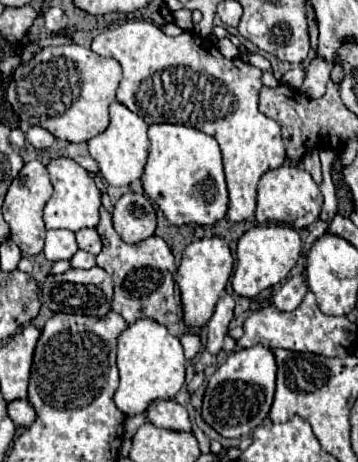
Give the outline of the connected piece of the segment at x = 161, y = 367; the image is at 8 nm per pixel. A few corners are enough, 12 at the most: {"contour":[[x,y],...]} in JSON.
{"contour":[[142,318],[118,336],[124,416],[184,386],[184,348]]}

